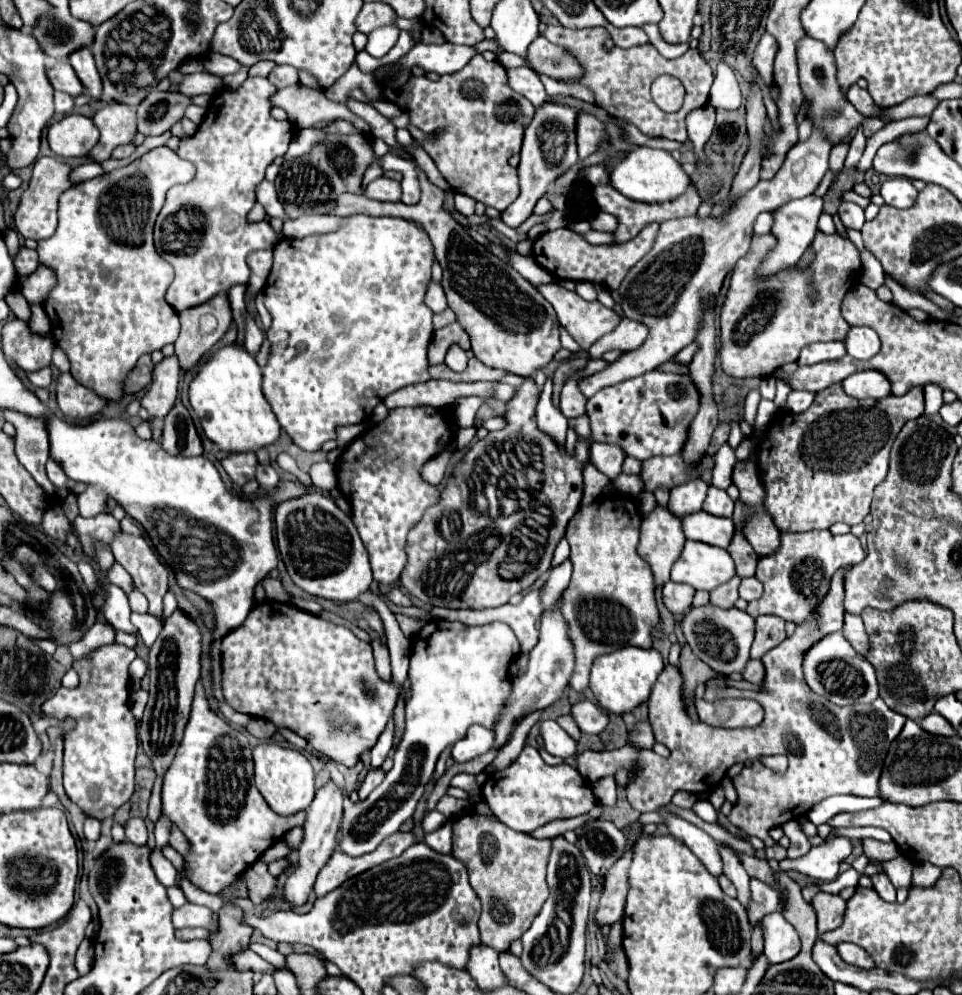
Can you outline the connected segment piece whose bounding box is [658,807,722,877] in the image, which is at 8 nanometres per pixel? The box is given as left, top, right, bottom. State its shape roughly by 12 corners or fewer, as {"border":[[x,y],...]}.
{"border":[[658,809],[668,831],[720,877],[716,841],[696,825]]}

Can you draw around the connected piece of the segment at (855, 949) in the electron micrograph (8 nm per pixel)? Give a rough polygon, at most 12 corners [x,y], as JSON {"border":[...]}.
{"border":[[840,943],[838,953],[850,965],[874,969],[872,957],[854,943]]}

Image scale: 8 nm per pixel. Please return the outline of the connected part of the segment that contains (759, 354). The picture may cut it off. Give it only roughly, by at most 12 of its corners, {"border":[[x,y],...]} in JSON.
{"border":[[816,233],[814,263],[756,281],[754,235],[722,305],[720,365],[766,377],[814,341],[844,341],[860,283],[850,239]]}

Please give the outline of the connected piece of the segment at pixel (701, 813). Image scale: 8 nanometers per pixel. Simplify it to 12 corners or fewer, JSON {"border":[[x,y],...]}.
{"border":[[698,801],[692,811],[708,821],[716,823],[716,809],[710,801]]}

